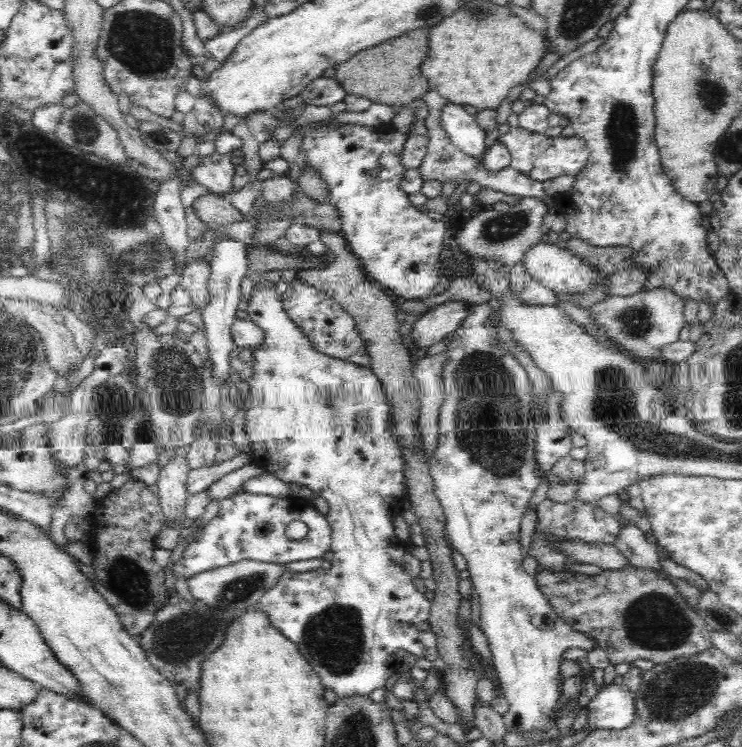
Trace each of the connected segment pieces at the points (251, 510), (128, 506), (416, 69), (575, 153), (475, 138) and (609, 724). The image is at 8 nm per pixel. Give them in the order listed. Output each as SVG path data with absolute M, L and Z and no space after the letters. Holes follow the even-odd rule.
M242 492L222 501L218 515L188 544L182 558L170 566L176 581L241 560L286 565L298 560L322 558L325 552L331 550L331 527L326 516L313 504L300 509L292 508L292 499ZM292 521L302 521L308 527L308 534L302 540L292 540L285 536L285 529Z
M132 479L119 489L114 489L109 495L97 501L96 512L91 516L92 547L94 574L96 582L93 588L102 599L114 609L118 615L122 628L129 635L137 638L153 623L157 610L166 604L170 598L167 588L164 587L164 569L154 561L154 550L156 548L154 537L163 528L165 520L164 513L159 503L159 497L150 492L144 483Z
M428 28L412 30L400 38L388 40L351 56L346 62L336 64L334 79L342 85L345 94L357 94L375 104L392 105L392 107L411 106L422 98L428 90L426 77L420 74L420 64L428 52Z
M512 127L502 134L498 140L510 151L511 163L514 170L521 172L528 179L544 182L562 174L577 175L586 166L590 157L587 142L578 135L571 137L548 137L544 133L530 132L522 127Z
M448 103L441 109L440 127L462 152L482 158L486 153L486 132L467 106Z
M603 684L586 707L586 721L597 730L622 731L634 720L635 691L624 685Z

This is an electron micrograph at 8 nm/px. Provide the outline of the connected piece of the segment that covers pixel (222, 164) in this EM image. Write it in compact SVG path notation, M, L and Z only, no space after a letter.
M213 153L211 156L201 157L196 168L187 171L194 182L206 186L214 194L228 194L231 196L236 189L232 186L235 166L230 155Z

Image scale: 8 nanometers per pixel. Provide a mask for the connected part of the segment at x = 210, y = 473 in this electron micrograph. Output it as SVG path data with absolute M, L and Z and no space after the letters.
M237 450L237 456L235 458L222 462L219 465L191 469L187 475L187 495L190 497L208 490L222 476L250 463L249 454L241 453L240 450Z

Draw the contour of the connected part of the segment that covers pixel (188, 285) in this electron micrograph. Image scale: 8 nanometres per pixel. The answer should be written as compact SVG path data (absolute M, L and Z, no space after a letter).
M207 257L202 260L190 262L180 276L179 285L188 293L190 303L194 310L204 308L209 300L208 278L210 276L210 264Z

